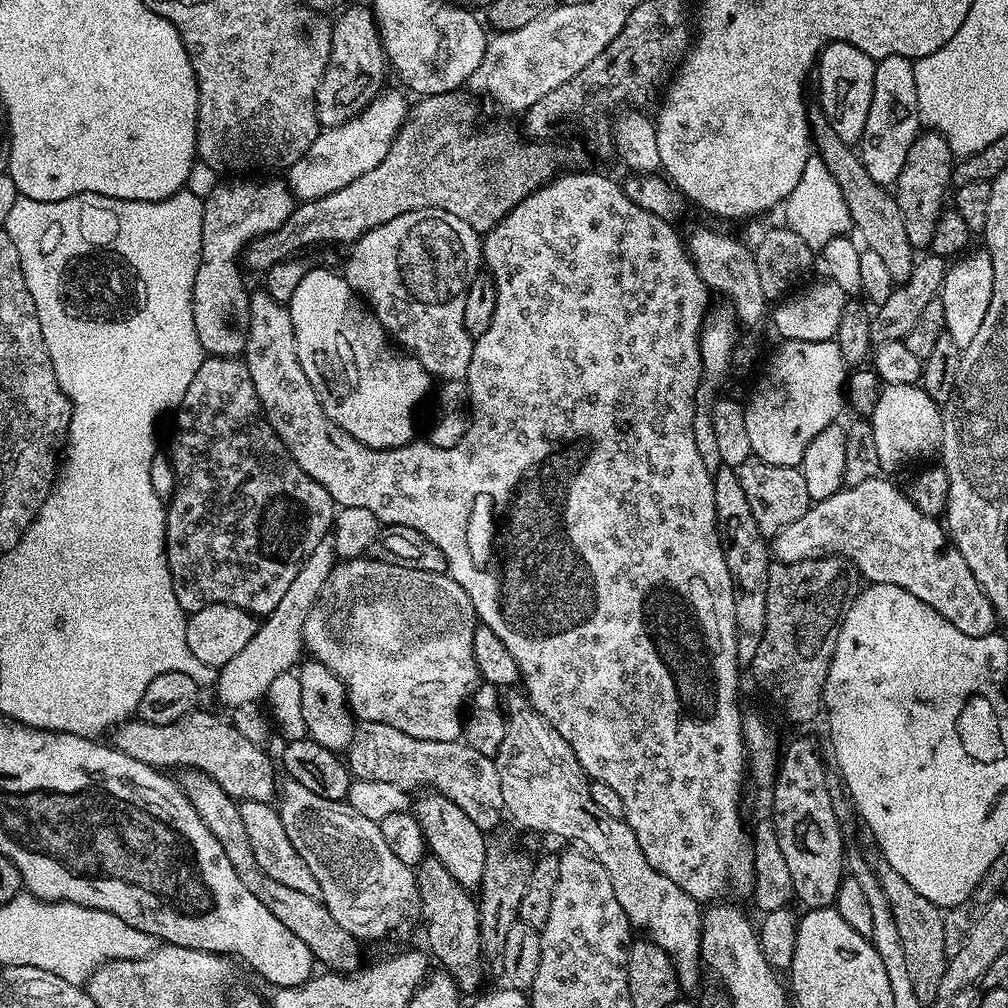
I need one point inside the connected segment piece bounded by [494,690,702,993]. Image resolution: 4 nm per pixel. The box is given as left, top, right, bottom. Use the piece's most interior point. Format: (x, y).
(544, 788)

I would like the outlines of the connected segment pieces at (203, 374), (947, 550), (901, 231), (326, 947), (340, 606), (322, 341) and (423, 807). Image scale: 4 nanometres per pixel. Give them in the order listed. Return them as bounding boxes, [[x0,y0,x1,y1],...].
[[166,356,338,618],[771,475,998,635],[814,134,914,285],[179,770,362,974],[304,558,480,742],[286,268,434,448],[410,790,490,890]]

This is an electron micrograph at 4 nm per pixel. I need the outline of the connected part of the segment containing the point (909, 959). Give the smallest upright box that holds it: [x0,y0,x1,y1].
[870,858,950,1006]

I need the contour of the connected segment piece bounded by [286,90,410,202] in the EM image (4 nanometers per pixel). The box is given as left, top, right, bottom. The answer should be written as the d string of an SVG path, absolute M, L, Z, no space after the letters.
M381 91L373 95L367 101L369 104L362 110L360 108L344 124L316 133L314 142L310 142L310 150L306 150L306 154L298 158L298 162L294 162L286 172L286 183L297 201L317 200L334 194L342 190L342 186L350 186L354 178L362 178L362 174L374 170L374 166L386 158L398 130L408 117L410 104L404 101L405 93L400 92Z

